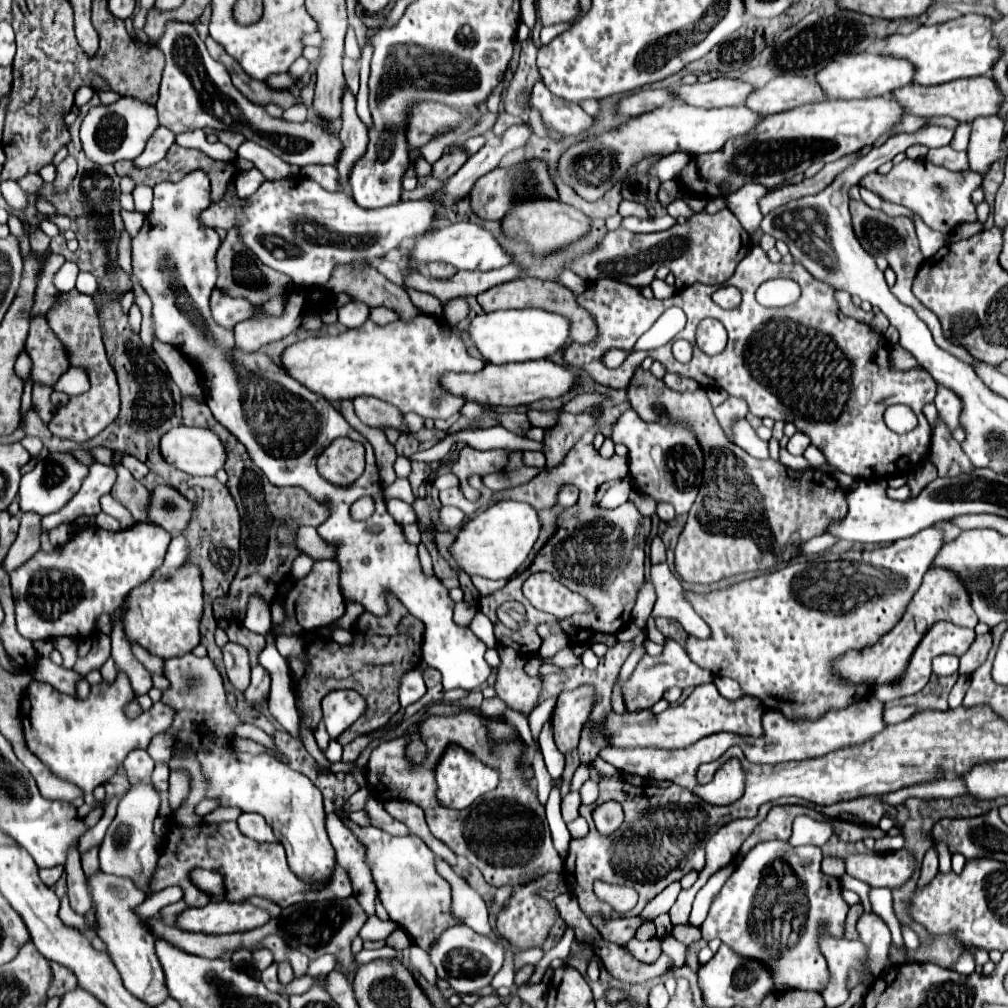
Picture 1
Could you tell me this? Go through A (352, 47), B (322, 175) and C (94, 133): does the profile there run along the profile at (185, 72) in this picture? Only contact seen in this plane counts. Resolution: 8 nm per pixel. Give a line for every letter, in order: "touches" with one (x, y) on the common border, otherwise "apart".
A: apart
B: touches (317, 163)
C: touches (156, 113)

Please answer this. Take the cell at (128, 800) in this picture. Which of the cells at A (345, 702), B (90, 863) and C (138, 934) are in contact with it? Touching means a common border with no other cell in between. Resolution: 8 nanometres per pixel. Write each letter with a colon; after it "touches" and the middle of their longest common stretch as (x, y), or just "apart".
A: apart
B: touches (98, 858)
C: touches (127, 878)

